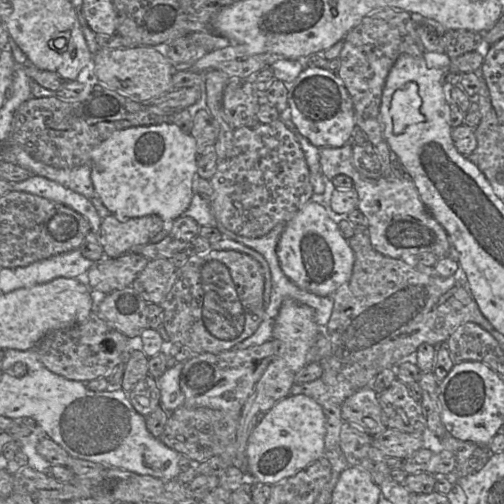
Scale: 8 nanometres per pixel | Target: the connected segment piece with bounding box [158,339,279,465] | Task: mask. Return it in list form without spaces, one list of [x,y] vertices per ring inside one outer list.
[[[271,339],[246,349],[194,354],[184,361],[180,375],[184,406],[169,413],[164,431],[158,439],[197,464],[213,456],[221,456],[225,461],[232,461],[233,465],[237,456],[237,427],[242,409],[278,350],[279,342]]]

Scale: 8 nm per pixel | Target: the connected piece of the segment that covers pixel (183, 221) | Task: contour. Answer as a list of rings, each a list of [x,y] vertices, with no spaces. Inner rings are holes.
[[[182,215],[174,220],[172,228],[163,240],[136,246],[130,253],[140,253],[149,260],[170,259],[176,253],[185,250],[190,241],[199,235],[200,229],[201,227],[193,218]]]

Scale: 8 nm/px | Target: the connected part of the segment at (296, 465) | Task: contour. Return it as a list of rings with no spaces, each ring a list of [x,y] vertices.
[[[289,394],[266,412],[249,436],[247,473],[255,483],[274,486],[296,475],[324,455],[326,419],[322,407],[304,394]]]

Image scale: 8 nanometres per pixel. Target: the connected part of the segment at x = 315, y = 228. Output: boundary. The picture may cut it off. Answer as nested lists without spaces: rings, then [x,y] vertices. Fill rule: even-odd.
[[[315,200],[307,202],[284,224],[277,244],[280,266],[289,280],[300,289],[317,296],[332,294],[351,278],[354,252],[326,208]]]

